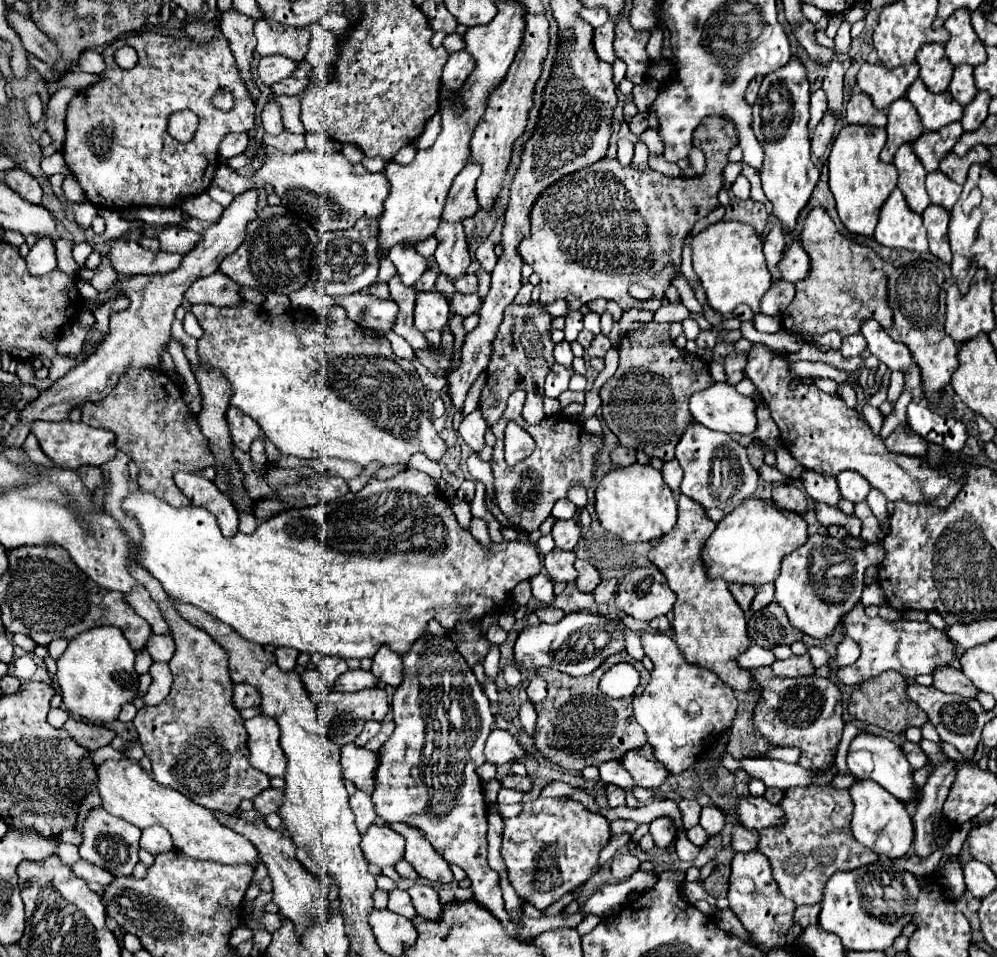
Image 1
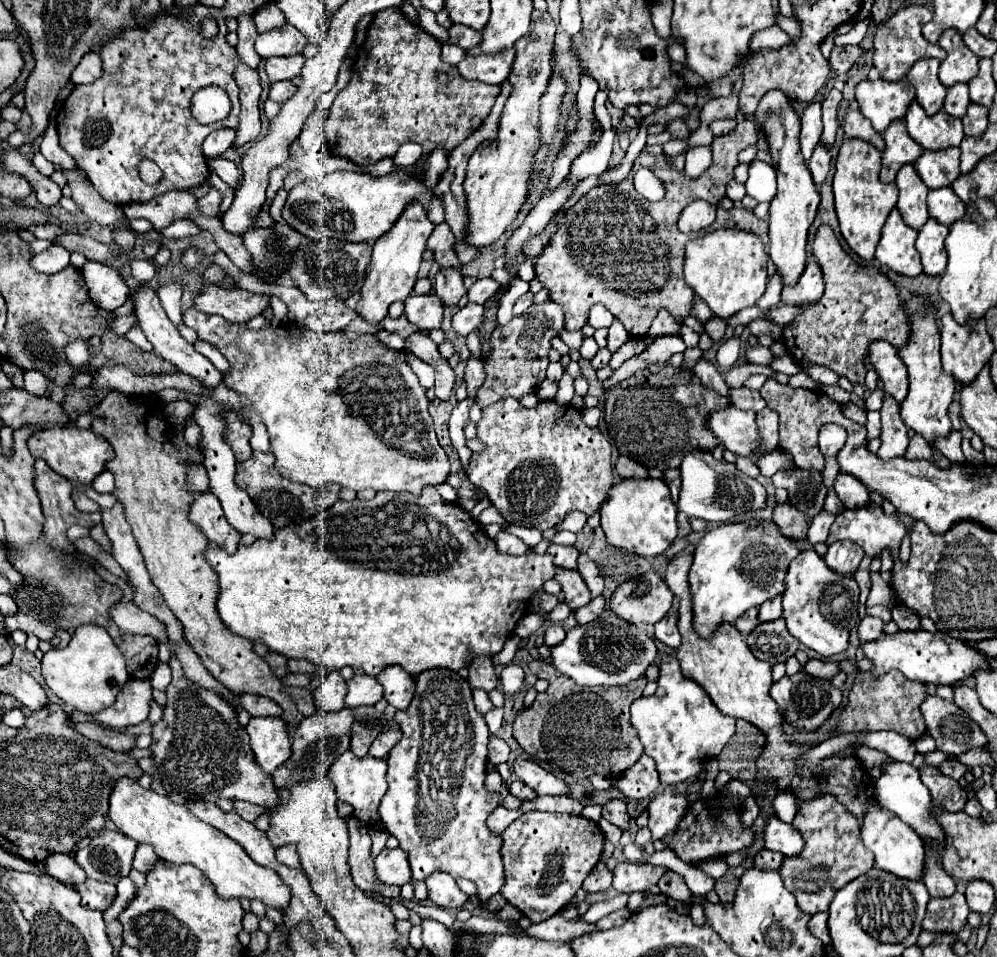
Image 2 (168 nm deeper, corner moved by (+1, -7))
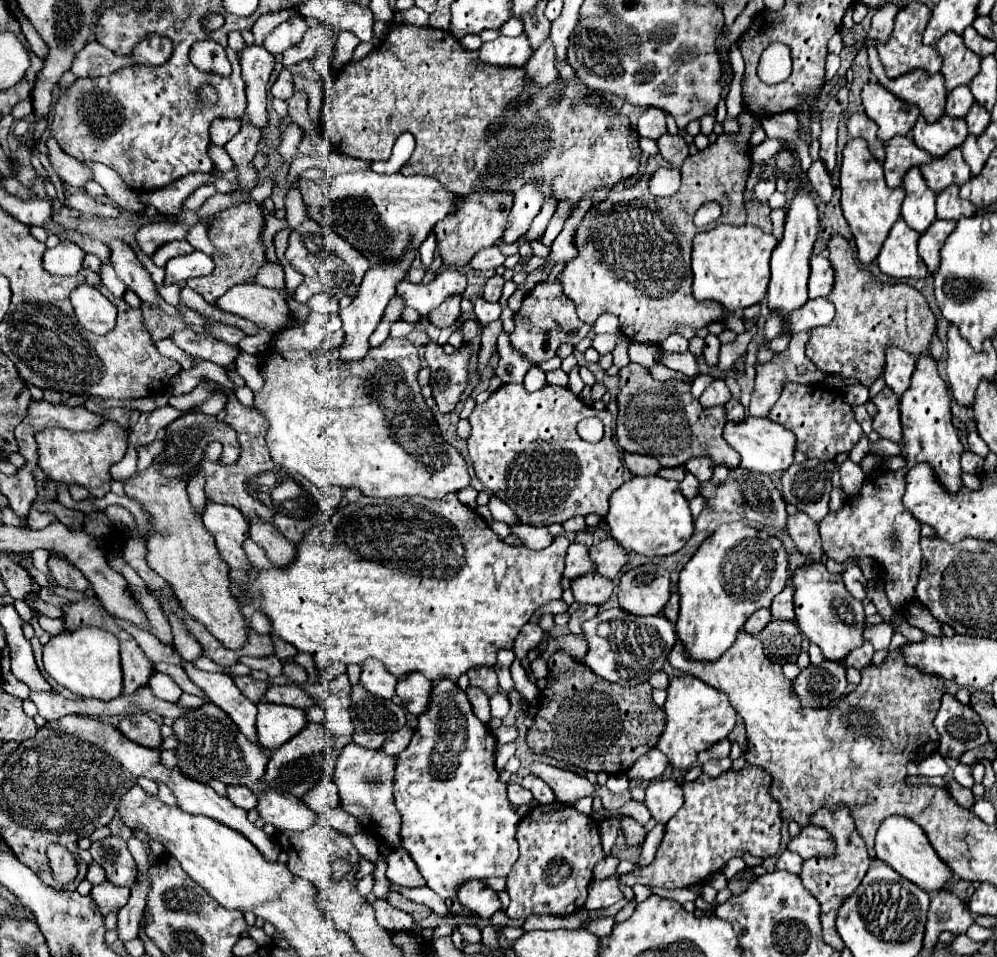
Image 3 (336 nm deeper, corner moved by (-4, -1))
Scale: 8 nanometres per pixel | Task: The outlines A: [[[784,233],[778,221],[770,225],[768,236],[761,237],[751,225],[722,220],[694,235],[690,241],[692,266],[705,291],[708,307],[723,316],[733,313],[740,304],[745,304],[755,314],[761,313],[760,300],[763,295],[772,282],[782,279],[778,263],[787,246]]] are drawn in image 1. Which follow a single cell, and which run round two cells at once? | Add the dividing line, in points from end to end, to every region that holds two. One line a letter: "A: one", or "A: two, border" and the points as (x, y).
A: two, border (764, 237), (762, 240), (762, 252), (765, 265), (773, 281)

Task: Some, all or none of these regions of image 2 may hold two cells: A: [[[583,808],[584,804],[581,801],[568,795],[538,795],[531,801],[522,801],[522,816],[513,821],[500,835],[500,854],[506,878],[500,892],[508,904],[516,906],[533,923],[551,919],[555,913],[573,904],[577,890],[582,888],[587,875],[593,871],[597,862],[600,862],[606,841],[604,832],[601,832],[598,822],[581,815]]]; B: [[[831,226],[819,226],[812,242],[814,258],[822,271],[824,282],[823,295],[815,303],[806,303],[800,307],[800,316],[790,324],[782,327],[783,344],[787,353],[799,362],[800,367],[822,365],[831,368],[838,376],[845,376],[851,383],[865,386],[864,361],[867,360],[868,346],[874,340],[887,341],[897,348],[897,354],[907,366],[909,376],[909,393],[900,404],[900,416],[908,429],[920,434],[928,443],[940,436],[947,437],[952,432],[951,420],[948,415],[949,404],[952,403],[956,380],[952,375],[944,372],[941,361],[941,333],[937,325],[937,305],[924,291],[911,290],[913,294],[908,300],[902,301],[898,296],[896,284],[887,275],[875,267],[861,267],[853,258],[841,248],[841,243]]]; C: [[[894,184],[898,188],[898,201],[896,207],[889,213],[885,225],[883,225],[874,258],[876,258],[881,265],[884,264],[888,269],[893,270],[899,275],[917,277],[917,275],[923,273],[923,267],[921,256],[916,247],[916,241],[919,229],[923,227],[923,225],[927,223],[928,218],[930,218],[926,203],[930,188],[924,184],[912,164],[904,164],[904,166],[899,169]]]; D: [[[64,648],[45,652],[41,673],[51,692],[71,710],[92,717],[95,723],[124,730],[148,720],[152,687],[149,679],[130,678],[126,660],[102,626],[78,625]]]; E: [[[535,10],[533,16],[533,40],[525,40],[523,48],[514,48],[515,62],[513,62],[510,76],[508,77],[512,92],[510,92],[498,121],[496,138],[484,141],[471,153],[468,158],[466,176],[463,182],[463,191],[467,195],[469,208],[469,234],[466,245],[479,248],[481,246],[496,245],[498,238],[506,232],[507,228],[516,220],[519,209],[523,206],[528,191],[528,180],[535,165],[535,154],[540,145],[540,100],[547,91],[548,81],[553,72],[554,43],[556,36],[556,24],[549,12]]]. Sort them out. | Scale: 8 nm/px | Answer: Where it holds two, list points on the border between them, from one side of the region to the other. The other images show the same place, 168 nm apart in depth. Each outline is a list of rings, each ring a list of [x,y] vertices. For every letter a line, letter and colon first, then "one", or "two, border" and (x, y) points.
A: two, border (522, 813), (540, 809), (580, 815)
B: two, border (902, 301), (901, 307), (906, 316), (909, 331), (906, 341), (897, 349)
C: two, border (895, 207), (898, 209), (902, 219), (917, 231)
D: two, border (130, 679), (122, 686), (115, 701), (110, 706), (91, 716)
E: one

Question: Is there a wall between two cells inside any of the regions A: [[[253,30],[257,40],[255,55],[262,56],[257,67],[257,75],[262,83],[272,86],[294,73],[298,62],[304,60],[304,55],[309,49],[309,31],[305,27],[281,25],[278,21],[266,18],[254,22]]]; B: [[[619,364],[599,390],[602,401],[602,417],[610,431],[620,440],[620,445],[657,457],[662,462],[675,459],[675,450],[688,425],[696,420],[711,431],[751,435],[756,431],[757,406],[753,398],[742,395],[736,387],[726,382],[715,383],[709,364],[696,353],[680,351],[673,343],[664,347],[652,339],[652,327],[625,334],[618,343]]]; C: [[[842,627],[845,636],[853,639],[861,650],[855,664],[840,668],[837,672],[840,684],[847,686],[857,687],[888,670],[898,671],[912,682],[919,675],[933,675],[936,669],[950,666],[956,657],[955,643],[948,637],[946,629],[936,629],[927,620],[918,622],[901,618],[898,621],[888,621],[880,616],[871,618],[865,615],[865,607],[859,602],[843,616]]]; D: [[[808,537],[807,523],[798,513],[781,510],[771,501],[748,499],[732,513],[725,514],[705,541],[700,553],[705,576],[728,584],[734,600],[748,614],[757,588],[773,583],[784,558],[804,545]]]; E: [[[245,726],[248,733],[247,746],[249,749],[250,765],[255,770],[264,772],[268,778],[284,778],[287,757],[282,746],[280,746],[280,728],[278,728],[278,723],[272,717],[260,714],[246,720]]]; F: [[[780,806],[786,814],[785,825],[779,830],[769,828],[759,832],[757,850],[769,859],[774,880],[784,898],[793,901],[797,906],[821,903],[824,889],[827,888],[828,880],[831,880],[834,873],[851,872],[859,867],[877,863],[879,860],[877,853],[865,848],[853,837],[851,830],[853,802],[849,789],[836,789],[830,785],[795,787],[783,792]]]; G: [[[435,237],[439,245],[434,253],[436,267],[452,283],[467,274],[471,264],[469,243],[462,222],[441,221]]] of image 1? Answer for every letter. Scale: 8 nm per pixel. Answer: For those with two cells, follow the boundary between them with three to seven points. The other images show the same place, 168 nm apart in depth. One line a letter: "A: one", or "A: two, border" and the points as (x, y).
A: two, border (262, 57), (276, 53), (290, 57), (297, 62)
B: two, border (714, 383), (696, 391), (689, 398), (688, 410), (693, 419)
C: one
D: two, border (729, 586), (736, 583), (756, 588)
E: one
F: one
G: one

